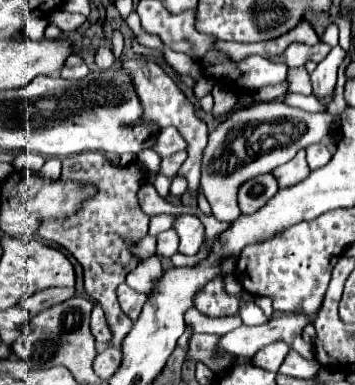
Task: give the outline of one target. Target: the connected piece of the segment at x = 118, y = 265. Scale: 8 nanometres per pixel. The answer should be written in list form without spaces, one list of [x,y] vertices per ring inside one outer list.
[[[75,154],[63,160],[61,178],[71,178],[77,182],[91,182],[99,188],[99,194],[83,204],[81,212],[67,220],[47,220],[39,226],[37,236],[43,240],[57,242],[69,254],[77,258],[83,266],[85,274],[85,292],[95,298],[97,304],[105,310],[107,322],[111,324],[113,346],[121,346],[123,336],[131,330],[131,320],[123,314],[117,300],[117,286],[125,282],[127,272],[131,272],[139,262],[131,252],[131,246],[143,240],[149,230],[149,216],[143,214],[137,202],[137,192],[147,178],[147,168],[141,162],[133,162],[129,166],[113,166],[103,154]]]

